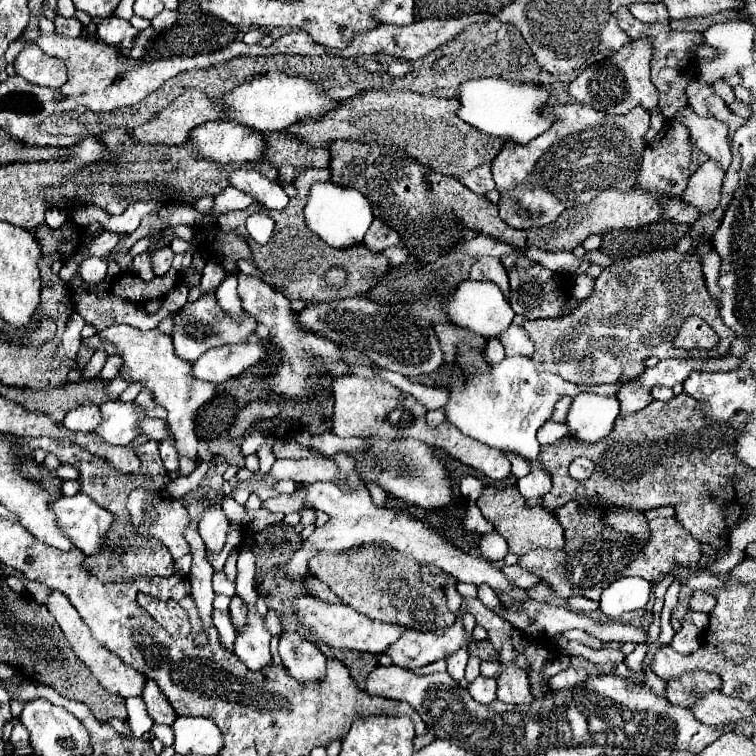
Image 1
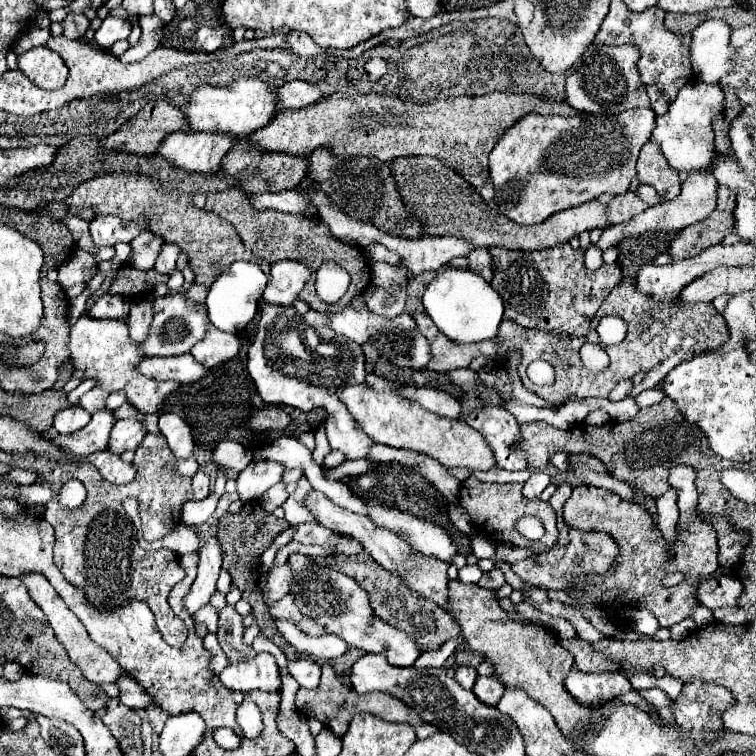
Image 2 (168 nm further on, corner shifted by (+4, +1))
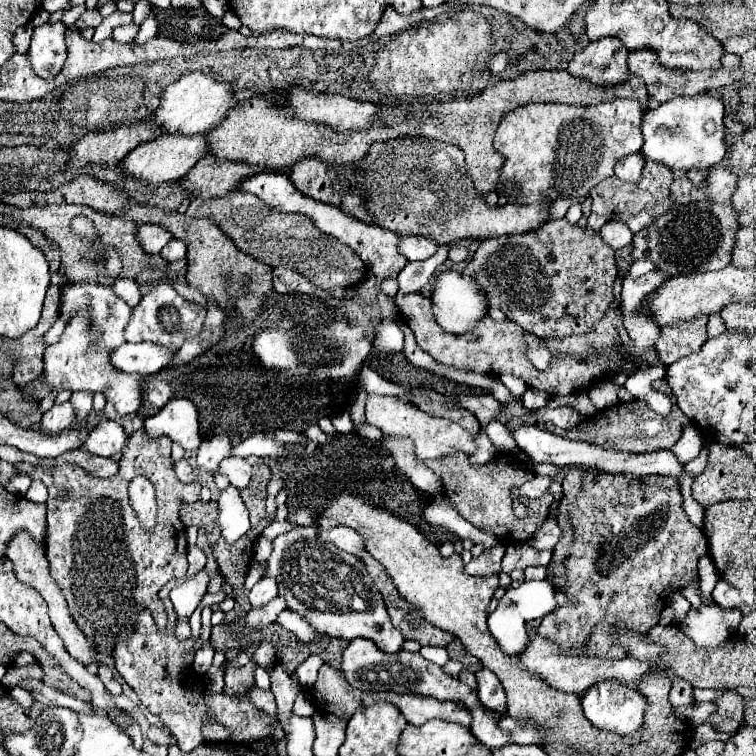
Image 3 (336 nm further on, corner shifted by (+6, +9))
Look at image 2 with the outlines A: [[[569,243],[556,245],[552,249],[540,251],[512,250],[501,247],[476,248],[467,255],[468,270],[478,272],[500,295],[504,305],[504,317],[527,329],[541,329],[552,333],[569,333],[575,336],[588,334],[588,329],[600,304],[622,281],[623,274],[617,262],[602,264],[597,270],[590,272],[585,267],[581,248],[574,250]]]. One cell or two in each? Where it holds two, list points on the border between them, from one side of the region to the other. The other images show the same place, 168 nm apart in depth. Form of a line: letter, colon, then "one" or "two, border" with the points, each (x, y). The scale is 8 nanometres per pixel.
A: two, border (488, 248), (487, 250), (493, 261), (491, 281)

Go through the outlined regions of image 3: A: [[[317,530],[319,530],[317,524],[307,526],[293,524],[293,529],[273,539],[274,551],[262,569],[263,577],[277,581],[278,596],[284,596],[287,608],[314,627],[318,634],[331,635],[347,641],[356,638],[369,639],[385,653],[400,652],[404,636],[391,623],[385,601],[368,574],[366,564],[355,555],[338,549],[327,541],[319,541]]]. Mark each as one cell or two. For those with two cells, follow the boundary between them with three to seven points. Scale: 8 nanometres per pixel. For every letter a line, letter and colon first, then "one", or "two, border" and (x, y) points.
A: one

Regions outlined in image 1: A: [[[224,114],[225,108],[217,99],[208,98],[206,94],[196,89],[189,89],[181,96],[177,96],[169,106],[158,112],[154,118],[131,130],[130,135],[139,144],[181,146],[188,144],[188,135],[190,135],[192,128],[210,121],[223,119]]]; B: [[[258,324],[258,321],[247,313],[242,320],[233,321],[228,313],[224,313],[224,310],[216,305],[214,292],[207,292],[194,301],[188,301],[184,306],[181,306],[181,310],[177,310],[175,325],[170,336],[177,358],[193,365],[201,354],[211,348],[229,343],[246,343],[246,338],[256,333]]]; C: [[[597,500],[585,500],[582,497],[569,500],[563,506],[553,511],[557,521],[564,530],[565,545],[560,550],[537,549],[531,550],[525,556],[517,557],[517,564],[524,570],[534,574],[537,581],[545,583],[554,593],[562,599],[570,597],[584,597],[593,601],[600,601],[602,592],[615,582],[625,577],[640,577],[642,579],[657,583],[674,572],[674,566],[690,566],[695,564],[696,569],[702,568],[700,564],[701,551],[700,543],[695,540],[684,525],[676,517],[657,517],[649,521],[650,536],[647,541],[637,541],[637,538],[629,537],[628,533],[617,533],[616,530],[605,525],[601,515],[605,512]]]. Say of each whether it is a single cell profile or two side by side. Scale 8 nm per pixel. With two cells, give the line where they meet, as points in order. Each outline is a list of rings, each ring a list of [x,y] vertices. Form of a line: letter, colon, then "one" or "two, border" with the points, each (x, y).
A: one
B: one
C: one

